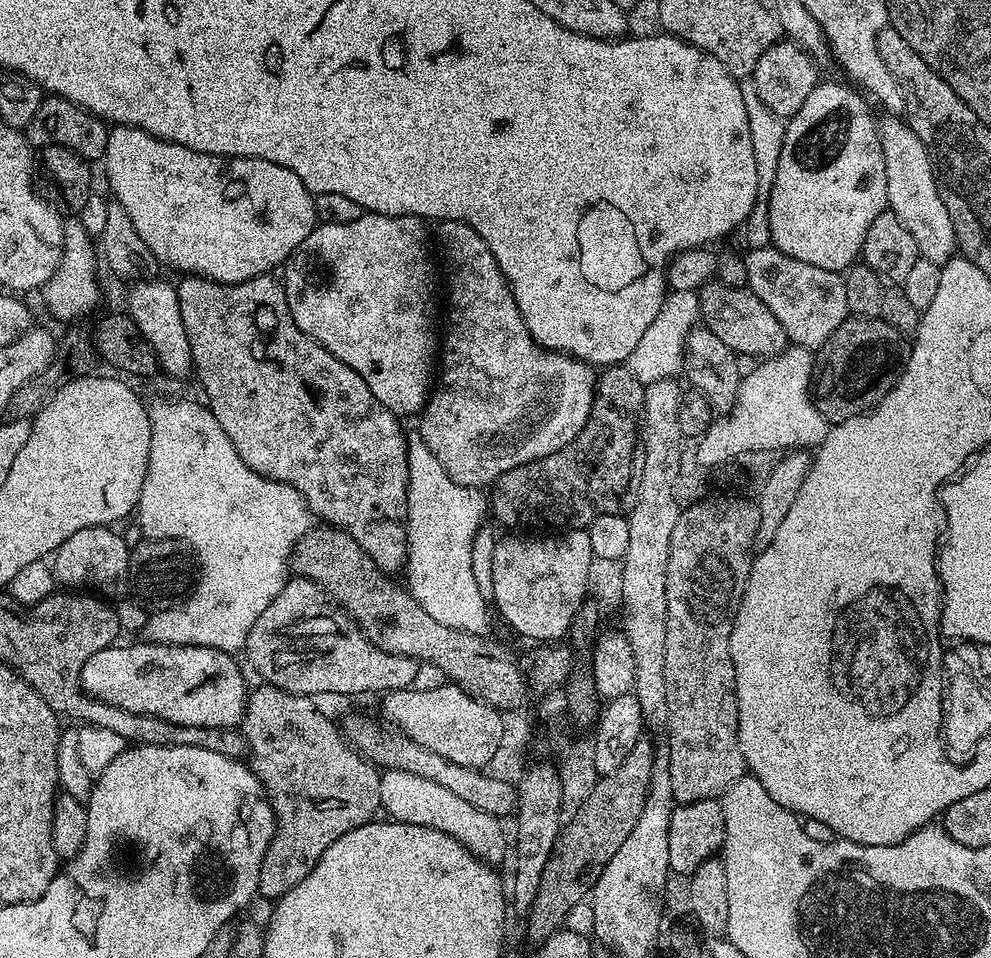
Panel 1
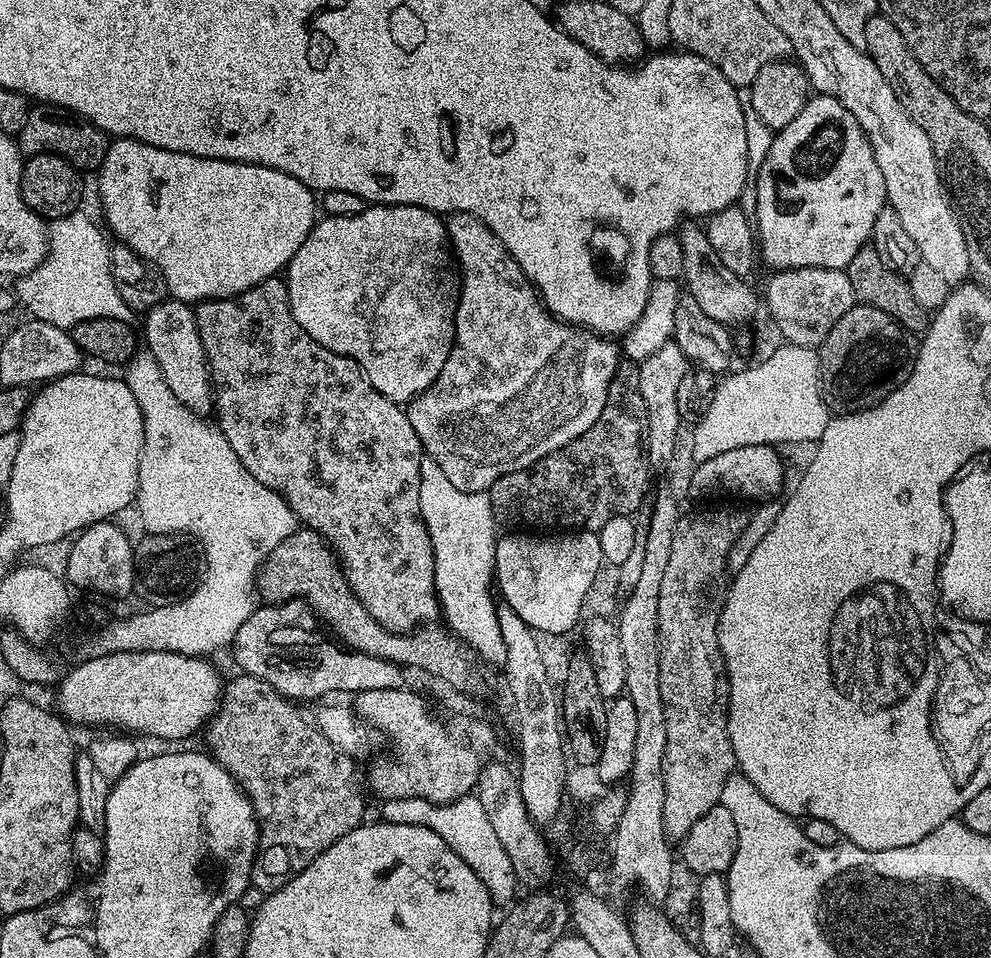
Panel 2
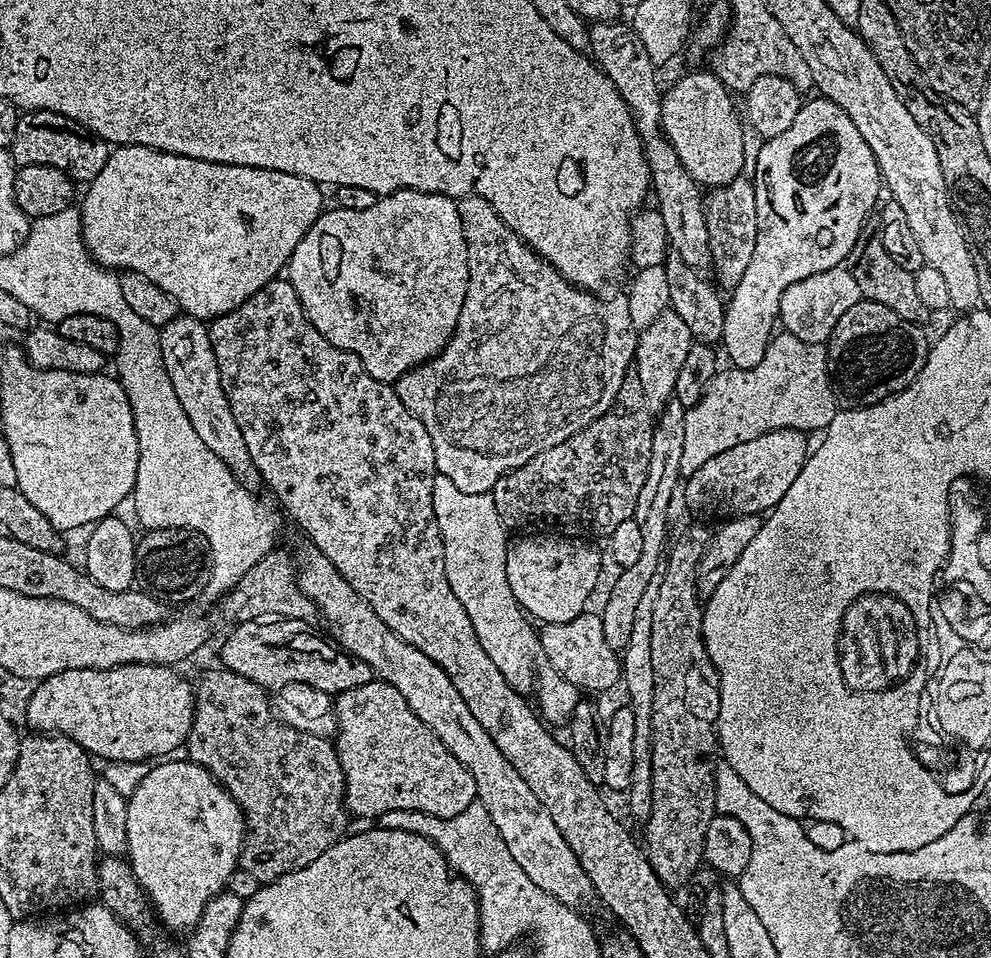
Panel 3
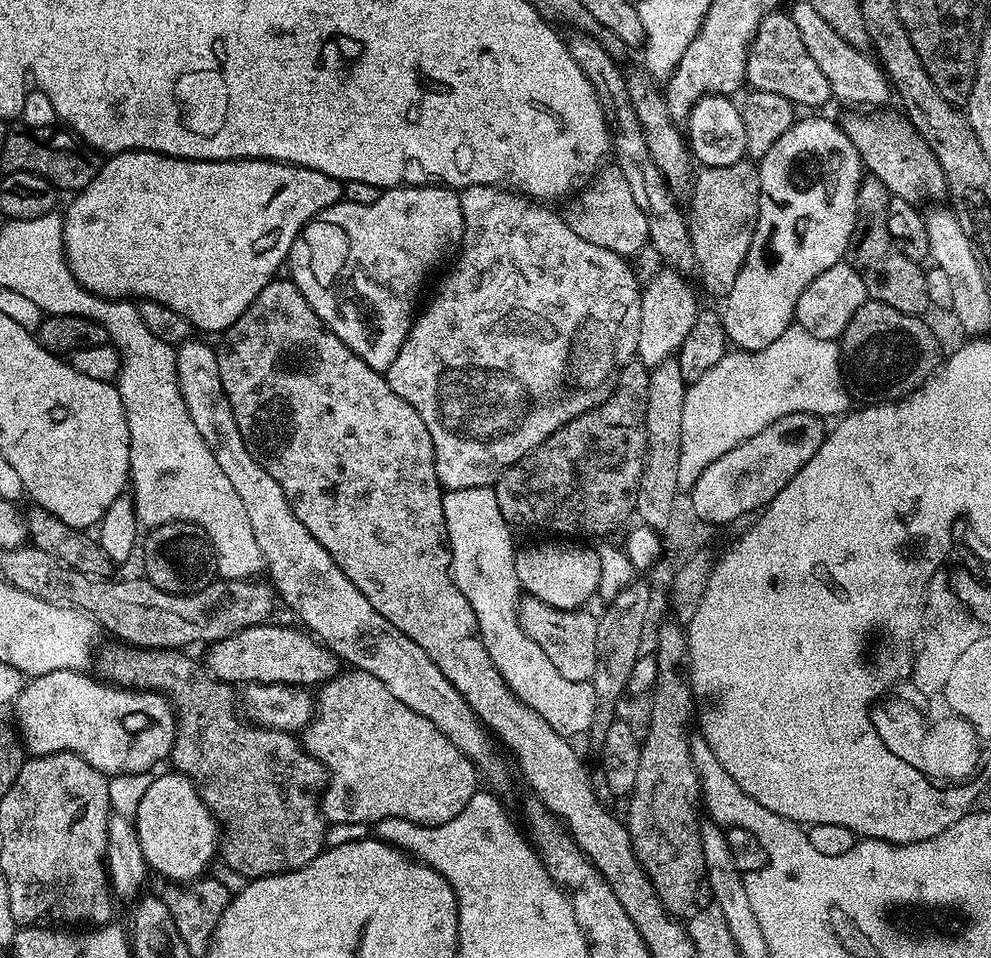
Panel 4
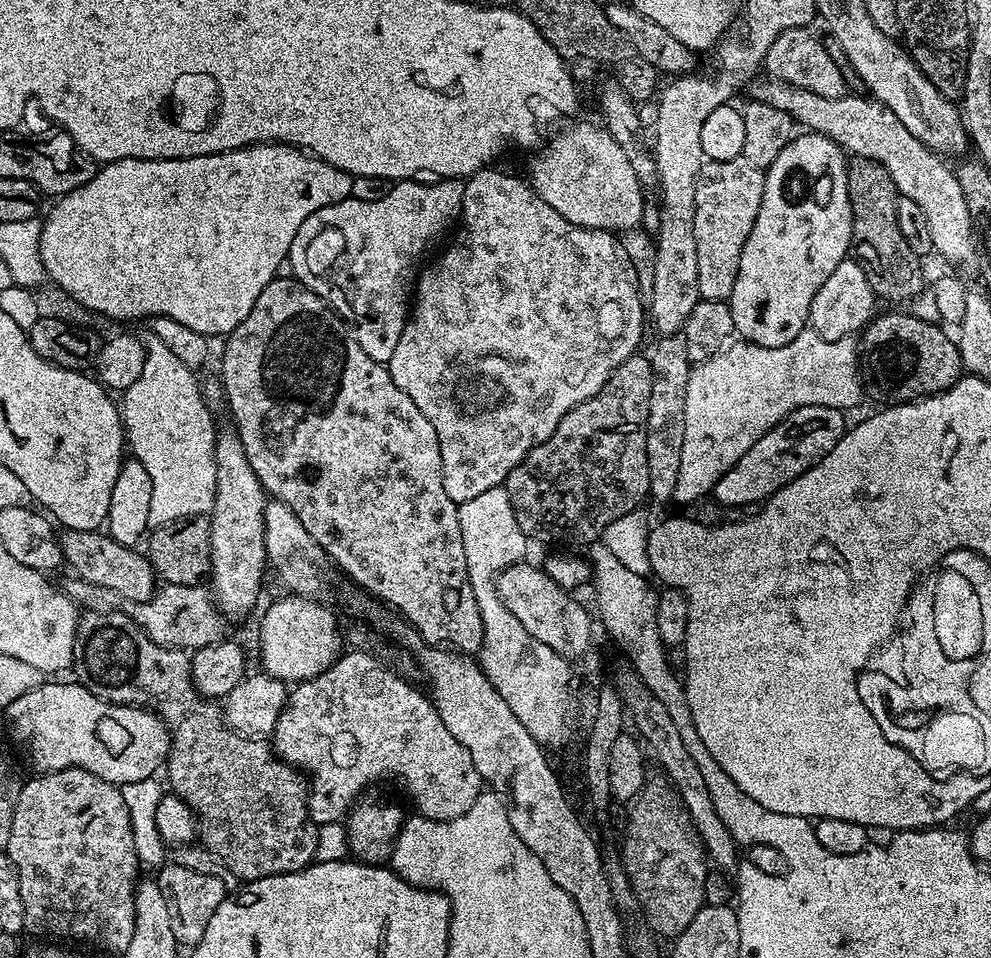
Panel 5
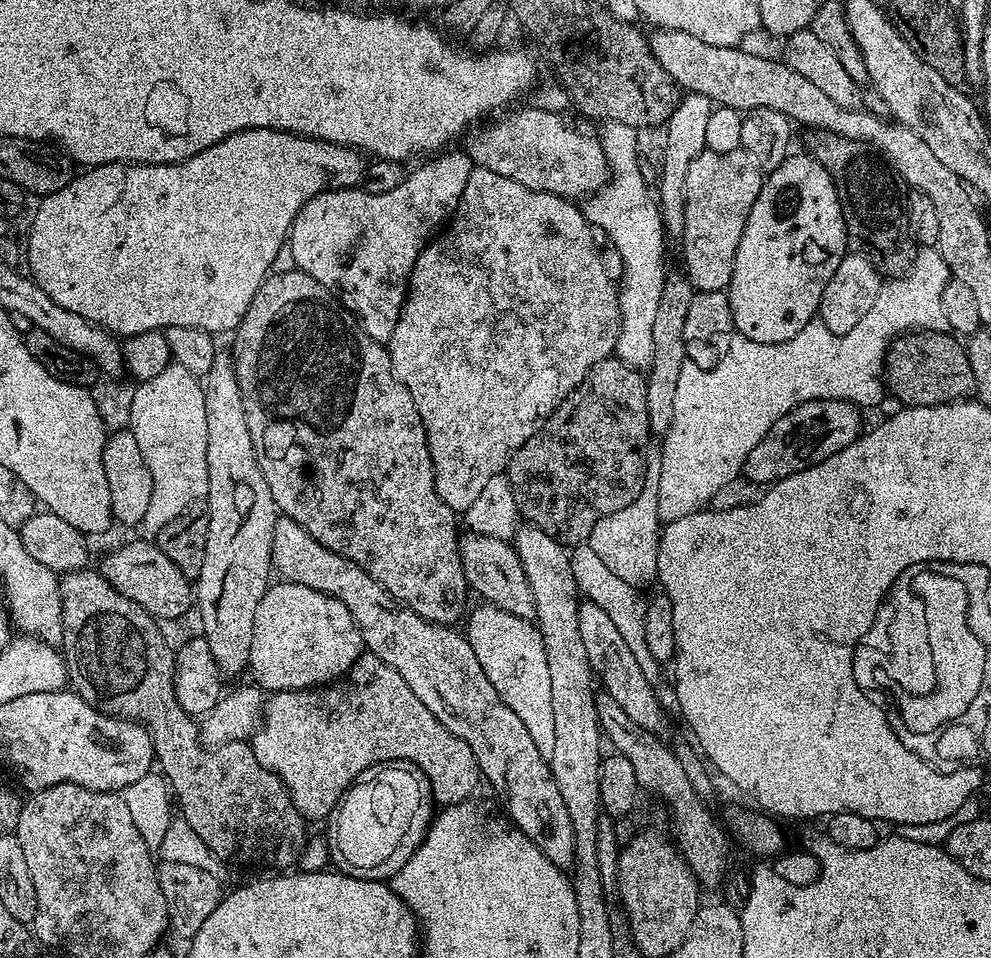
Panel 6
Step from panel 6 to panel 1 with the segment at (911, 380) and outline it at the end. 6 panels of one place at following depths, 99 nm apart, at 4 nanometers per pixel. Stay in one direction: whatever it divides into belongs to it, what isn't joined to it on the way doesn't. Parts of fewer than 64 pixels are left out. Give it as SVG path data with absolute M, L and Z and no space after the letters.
M858 316L843 320L830 334L830 338L818 350L818 367L814 372L814 403L816 409L827 420L829 425L841 424L851 416L861 416L871 408L882 402L886 394L902 378L906 370L906 362L910 351L910 344L905 333L881 320L869 320L866 316Z

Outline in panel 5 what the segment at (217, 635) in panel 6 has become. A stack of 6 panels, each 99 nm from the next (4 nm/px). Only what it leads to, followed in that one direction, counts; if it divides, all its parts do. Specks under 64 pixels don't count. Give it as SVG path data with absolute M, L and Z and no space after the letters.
M229 430L229 432L221 431L219 435L216 437L216 493L214 494L214 506L212 507L212 511L210 513L210 519L212 521L212 533L210 534L210 542L212 543L212 570L210 573L210 591L212 593L213 600L216 601L216 607L220 609L221 617L229 618L228 616L244 616L248 611L251 610L252 607L256 604L256 599L260 596L260 583L264 580L264 568L266 572L266 565L268 564L268 555L266 554L266 546L264 545L264 505L266 503L266 493L262 485L260 485L260 479L254 474L254 470L250 466L250 462L246 456L246 450L242 446L242 442L240 441L240 433L235 430Z

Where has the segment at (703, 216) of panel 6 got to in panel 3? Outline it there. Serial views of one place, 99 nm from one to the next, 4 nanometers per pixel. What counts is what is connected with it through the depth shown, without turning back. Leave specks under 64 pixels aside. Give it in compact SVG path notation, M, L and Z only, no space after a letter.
M741 174L728 184L711 189L704 196L704 213L712 255L711 271L716 272L715 283L721 289L731 290L738 286L738 282L742 282L742 274L746 274L746 266L750 266L750 257L754 254L754 242L758 238L755 183Z

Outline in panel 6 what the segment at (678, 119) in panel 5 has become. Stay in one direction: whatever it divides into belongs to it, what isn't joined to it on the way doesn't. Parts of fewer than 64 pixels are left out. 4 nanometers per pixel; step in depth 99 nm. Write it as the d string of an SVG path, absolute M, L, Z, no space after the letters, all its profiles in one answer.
M688 94L681 99L674 110L674 114L670 114L668 119L666 125L668 133L664 136L664 161L660 164L660 196L658 192L658 203L660 206L660 217L664 220L665 229L669 233L676 232L676 234L680 234L684 231L686 173L690 170L690 162L694 162L694 158L698 158L698 154L702 154L706 150L706 126L710 123L710 114L713 107L712 101L707 100L704 96Z

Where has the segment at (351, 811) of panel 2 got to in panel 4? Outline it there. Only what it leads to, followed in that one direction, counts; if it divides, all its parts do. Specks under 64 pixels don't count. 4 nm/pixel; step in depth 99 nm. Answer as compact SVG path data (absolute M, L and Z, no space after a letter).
M116 647L120 648L95 657L95 675L113 686L160 692L168 697L176 714L176 745L172 747L170 764L175 771L191 778L206 806L216 815L222 829L223 863L246 878L259 878L304 868L320 855L326 847L326 821L320 811L320 797L328 787L328 770L324 764L311 756L291 731L260 727L245 719L238 707L237 689L212 675L201 661L199 664L194 657L187 656L187 651Z

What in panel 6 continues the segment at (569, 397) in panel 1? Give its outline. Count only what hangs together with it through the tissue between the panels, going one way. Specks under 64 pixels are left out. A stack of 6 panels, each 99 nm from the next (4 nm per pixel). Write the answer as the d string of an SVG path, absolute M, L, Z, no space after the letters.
M473 167L470 178L466 178L466 190L462 190L460 204L452 213L450 223L424 245L412 267L398 326L394 326L394 334L386 341L386 347L394 374L410 390L410 398L414 398L414 406L418 406L418 414L424 423L438 498L442 498L442 502L457 514L467 512L486 482L507 469L515 452L535 434L541 424L551 418L553 410L584 381L589 370L598 361L609 359L615 353L620 329L618 284L608 277L604 269L604 260L596 245L597 233L584 217L583 211L572 204L575 203L563 196L535 192L491 170Z

